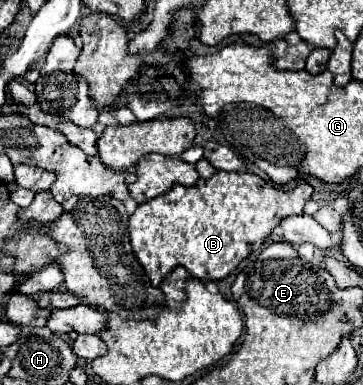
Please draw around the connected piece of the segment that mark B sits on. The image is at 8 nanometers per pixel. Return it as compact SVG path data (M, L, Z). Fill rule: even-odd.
M215 171L209 179L197 181L193 187L173 185L167 193L141 203L135 213L129 217L129 237L135 251L135 257L141 261L143 269L151 283L157 287L161 279L177 265L183 265L193 277L203 281L219 281L227 277L245 257L257 251L265 237L277 227L283 217L299 215L309 201L313 187L307 181L299 181L293 189L283 191L263 181L253 173L231 173Z

